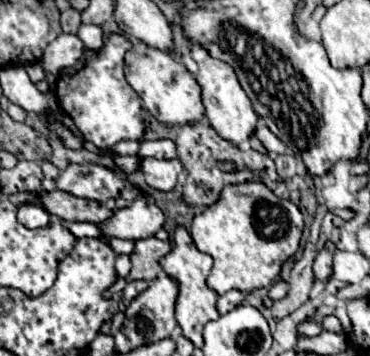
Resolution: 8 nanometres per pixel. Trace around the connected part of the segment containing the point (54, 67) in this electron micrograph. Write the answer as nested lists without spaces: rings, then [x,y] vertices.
[[[61,34],[57,36],[43,52],[41,66],[47,74],[59,74],[63,68],[69,68],[81,58],[83,42],[75,34]]]

